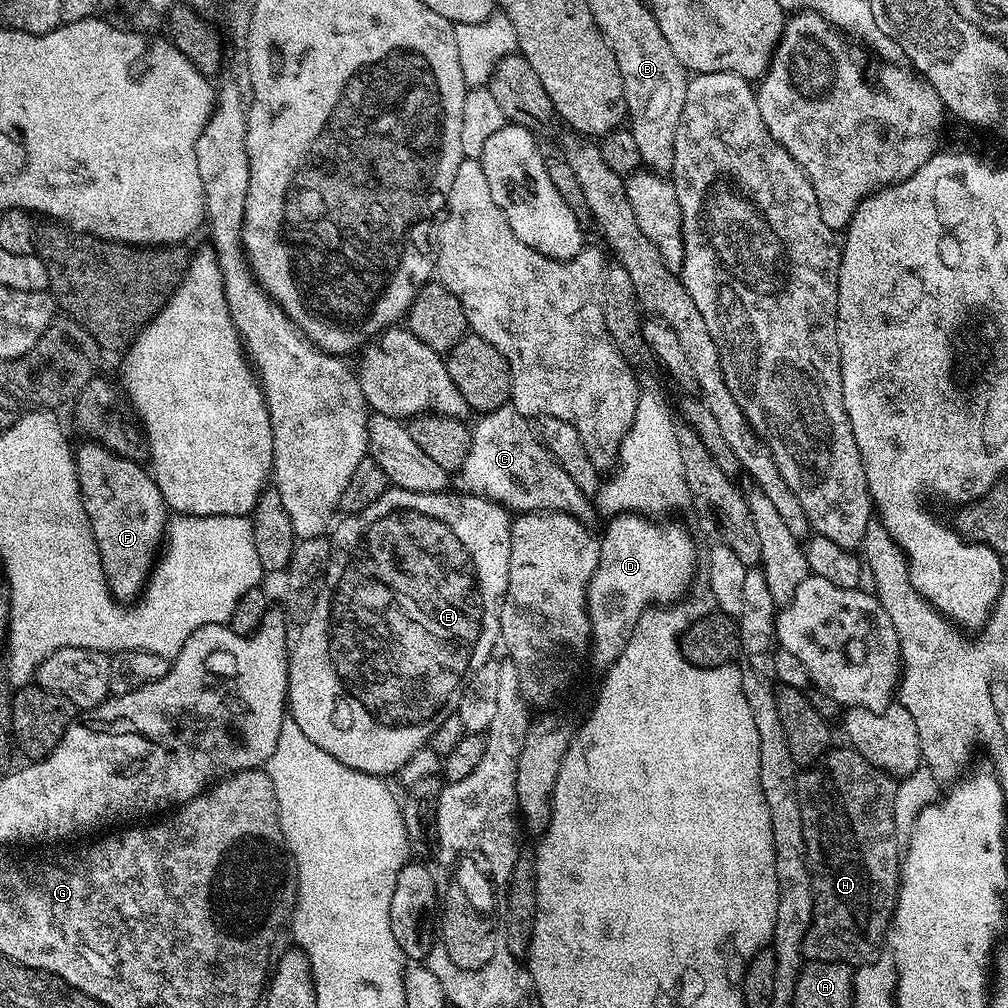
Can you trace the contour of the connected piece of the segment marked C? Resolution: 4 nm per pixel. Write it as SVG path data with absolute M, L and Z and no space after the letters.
M509 402L493 412L483 413L477 420L480 421L471 425L472 441L466 462L458 470L463 487L471 495L486 496L512 514L565 512L575 520L591 521L594 508L589 496L582 494L578 482L558 466L550 450L536 437L529 417Z

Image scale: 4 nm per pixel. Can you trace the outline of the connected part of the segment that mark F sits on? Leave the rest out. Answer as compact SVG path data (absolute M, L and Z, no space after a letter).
M84 442L75 449L75 463L78 468L81 500L85 506L86 518L92 527L94 540L101 555L102 566L108 579L109 589L120 602L132 602L143 593L149 575L158 559L162 541L170 519L170 509L164 503L152 473L143 464L123 460L109 448L95 442Z

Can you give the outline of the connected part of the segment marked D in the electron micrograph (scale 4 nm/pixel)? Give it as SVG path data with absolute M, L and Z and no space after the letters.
M621 514L611 517L607 523L604 536L599 537L598 566L588 583L588 617L592 623L590 660L601 666L613 664L622 650L626 650L626 642L646 609L683 601L683 593L691 586L696 572L696 544L686 529L676 524L656 524L660 522L643 514Z

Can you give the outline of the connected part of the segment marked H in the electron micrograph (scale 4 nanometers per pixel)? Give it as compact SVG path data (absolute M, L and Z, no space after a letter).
M851 746L843 747L825 752L796 777L798 810L802 810L802 838L814 897L812 921L806 930L802 956L805 961L859 966L873 959L881 951L880 943L885 943L900 887L902 840L894 822L897 781L878 766L866 762L866 758Z

